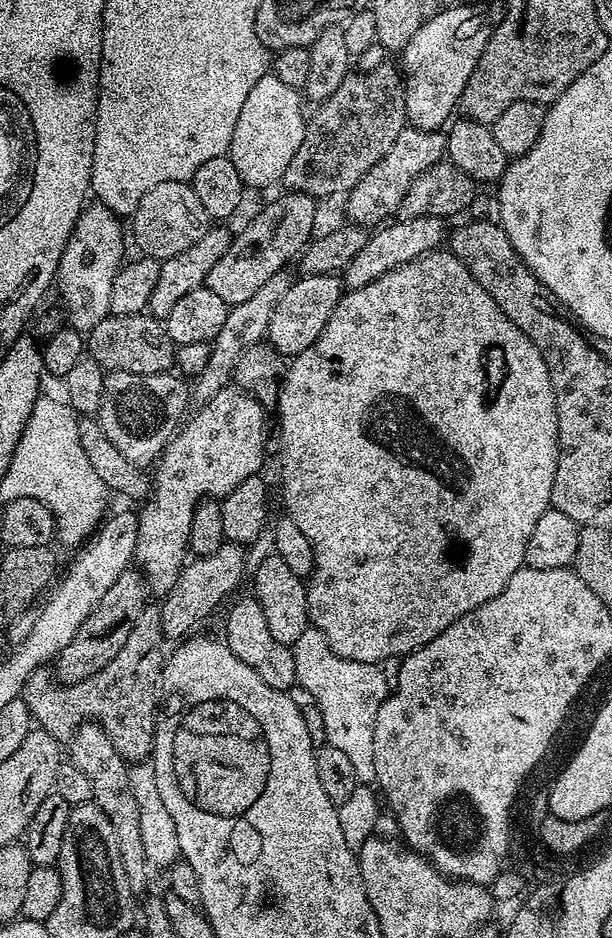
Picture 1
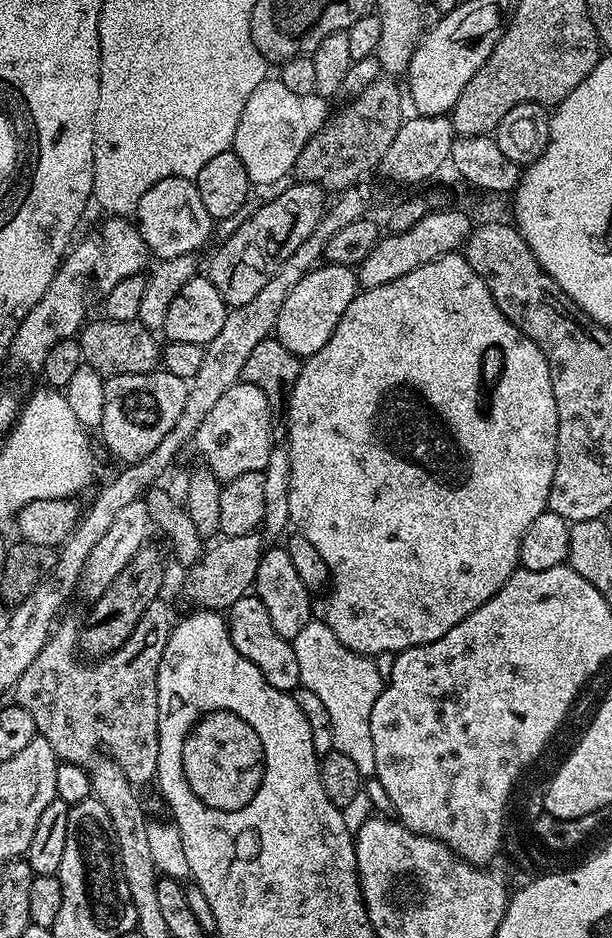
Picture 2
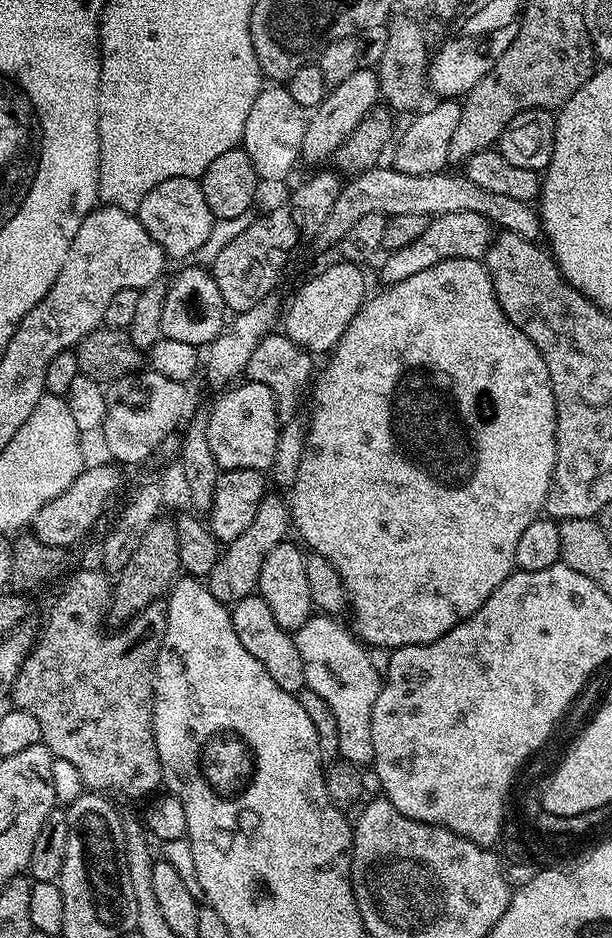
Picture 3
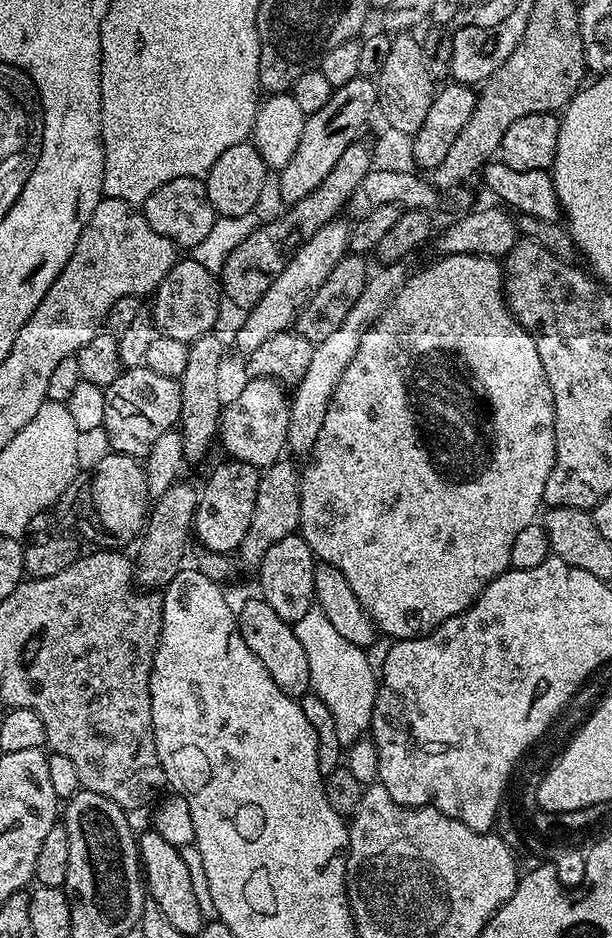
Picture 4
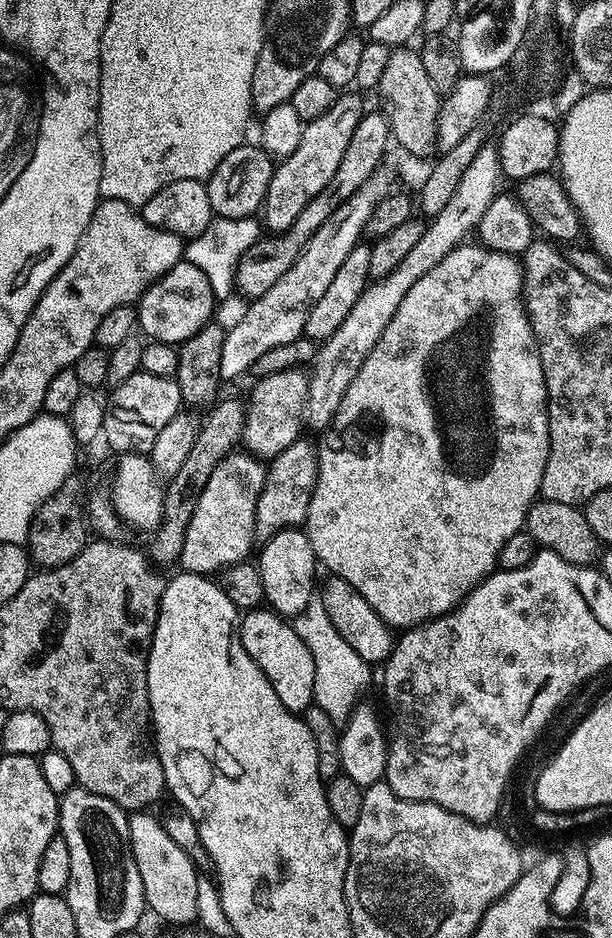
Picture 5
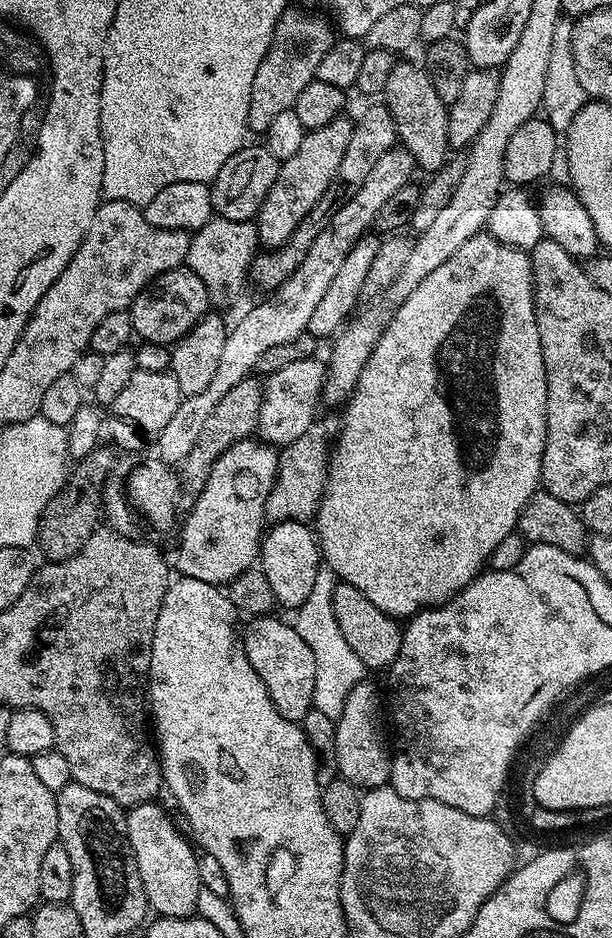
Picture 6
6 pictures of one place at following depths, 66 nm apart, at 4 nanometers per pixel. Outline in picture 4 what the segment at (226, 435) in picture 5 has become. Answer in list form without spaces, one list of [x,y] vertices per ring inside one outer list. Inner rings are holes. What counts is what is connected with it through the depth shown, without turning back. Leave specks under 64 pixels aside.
[[[177,482],[170,486],[151,505],[144,531],[139,537],[140,549],[134,555],[134,580],[141,589],[163,590],[168,583],[185,567],[184,551],[188,548],[188,539],[194,536],[196,505],[200,502],[200,492],[192,484]]]

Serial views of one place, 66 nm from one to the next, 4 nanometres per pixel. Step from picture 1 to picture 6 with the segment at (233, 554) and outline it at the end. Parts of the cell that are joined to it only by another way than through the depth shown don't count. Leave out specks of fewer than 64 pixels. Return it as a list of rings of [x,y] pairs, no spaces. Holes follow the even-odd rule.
[[[320,422],[313,423],[308,432],[302,434],[302,438],[294,438],[294,442],[283,445],[278,455],[280,461],[276,467],[276,480],[266,498],[264,515],[277,524],[287,520],[311,521],[324,496],[324,487],[328,481],[330,436],[328,440],[327,426]]]

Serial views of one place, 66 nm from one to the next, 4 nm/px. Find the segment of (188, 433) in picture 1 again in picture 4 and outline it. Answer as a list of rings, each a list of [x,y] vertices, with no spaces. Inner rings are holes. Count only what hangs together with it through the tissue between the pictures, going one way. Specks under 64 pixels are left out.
[[[258,378],[249,379],[248,385],[233,398],[232,401],[223,405],[220,414],[220,427],[218,429],[218,444],[221,444],[229,453],[233,460],[241,460],[258,470],[263,470],[276,463],[285,455],[287,449],[287,424],[290,422],[289,397],[284,392],[285,389],[274,380]]]

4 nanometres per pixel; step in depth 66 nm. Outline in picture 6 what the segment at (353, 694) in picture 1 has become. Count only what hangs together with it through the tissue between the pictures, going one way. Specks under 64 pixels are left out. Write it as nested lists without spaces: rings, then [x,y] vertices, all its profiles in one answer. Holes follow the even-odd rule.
[[[327,566],[318,570],[318,578],[314,578],[314,586],[306,602],[295,609],[294,623],[299,636],[306,641],[306,646],[314,650],[314,702],[313,708],[322,710],[326,718],[339,720],[342,710],[346,710],[347,699],[364,679],[366,669],[362,658],[350,650],[342,630],[338,630],[338,618],[334,618],[334,590],[338,583],[336,572]]]

